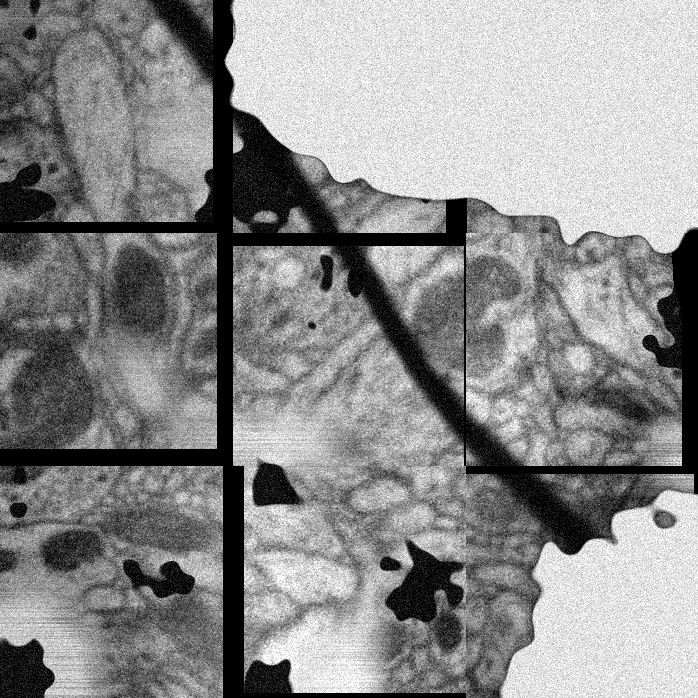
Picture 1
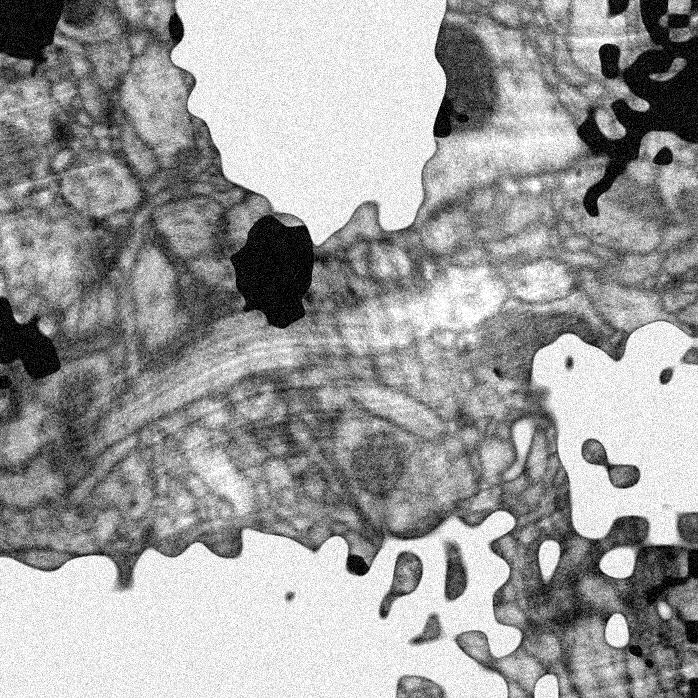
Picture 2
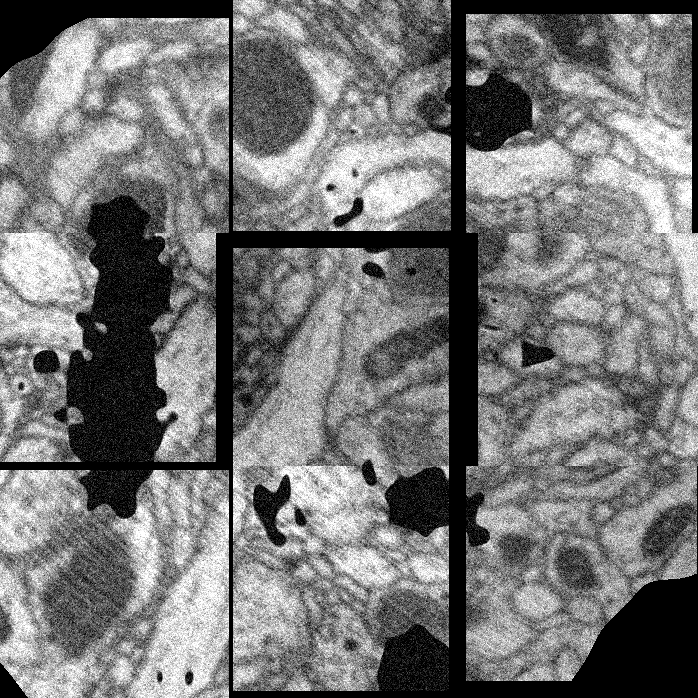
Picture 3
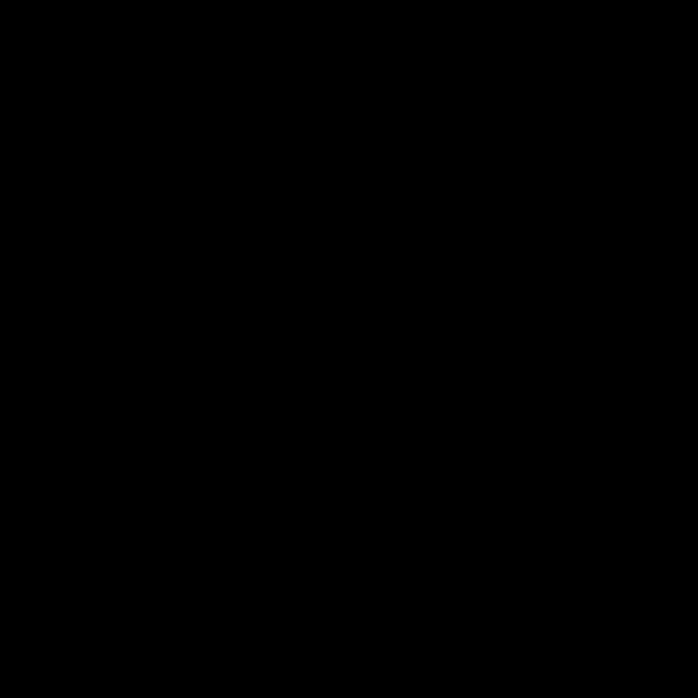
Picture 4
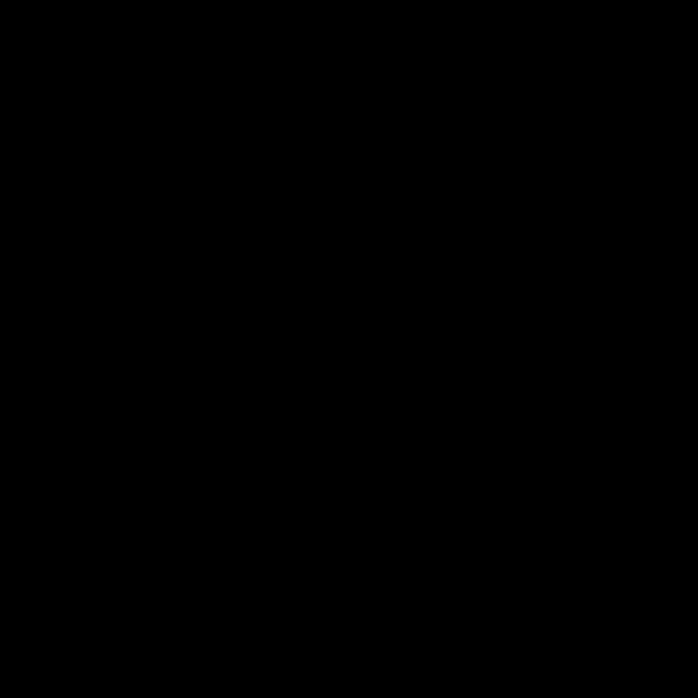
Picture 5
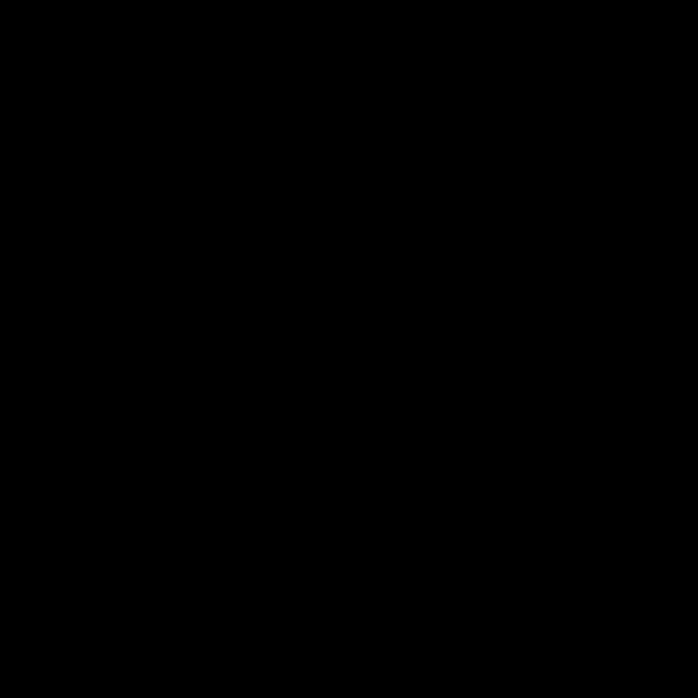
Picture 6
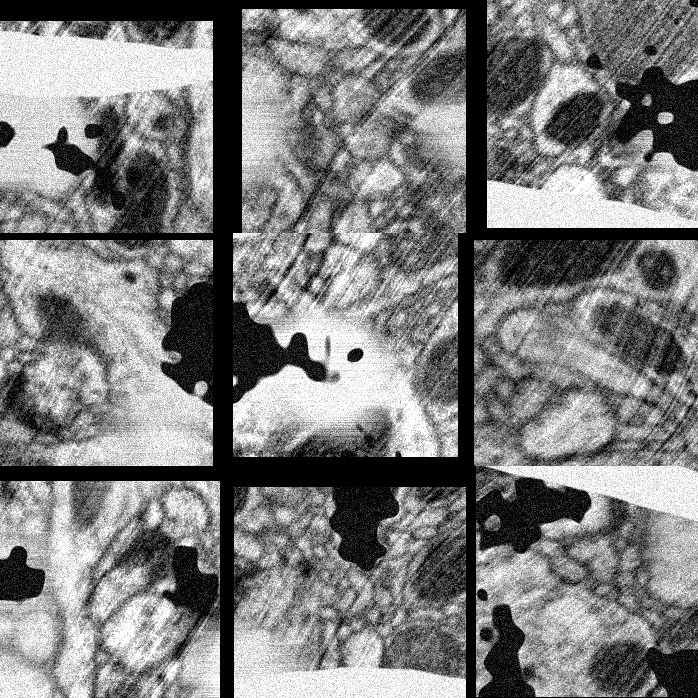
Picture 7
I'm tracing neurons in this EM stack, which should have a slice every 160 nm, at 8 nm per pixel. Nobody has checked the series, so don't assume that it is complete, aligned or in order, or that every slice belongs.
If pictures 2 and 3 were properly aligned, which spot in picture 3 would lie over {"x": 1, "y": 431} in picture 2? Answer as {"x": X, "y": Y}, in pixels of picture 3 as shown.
{"x": 133, "y": 633}

